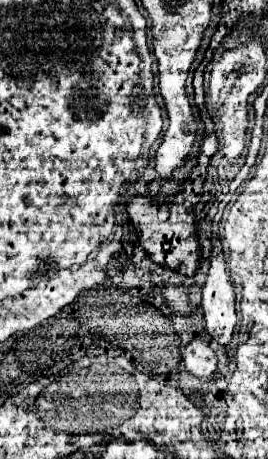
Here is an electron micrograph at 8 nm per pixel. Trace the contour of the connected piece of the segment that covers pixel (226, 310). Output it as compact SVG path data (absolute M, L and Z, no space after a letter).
M217 238L213 242L213 258L207 274L207 284L203 286L203 316L207 322L207 332L223 346L231 342L237 314L235 314L235 290L233 282L227 274L221 242Z

